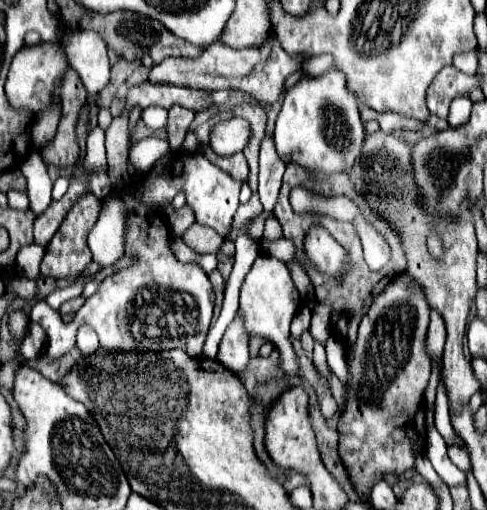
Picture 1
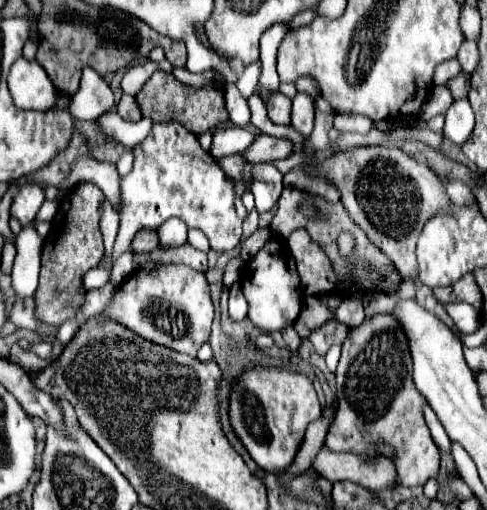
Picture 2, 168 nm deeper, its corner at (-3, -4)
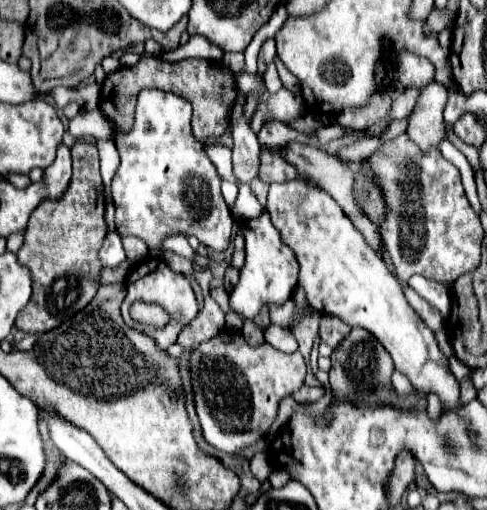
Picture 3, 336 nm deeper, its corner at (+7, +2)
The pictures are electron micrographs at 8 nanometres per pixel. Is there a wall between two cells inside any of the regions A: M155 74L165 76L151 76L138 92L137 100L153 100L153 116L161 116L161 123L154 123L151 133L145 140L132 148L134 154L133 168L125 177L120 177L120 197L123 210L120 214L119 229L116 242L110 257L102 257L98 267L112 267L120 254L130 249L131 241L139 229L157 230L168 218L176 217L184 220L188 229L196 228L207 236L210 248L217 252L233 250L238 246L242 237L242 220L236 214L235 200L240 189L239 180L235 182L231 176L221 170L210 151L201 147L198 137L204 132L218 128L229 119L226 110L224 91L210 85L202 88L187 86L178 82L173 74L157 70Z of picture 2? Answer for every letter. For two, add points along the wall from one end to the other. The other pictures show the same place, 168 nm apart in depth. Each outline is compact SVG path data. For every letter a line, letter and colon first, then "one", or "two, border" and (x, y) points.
A: two, border (161, 122), (178, 121), (197, 137)

